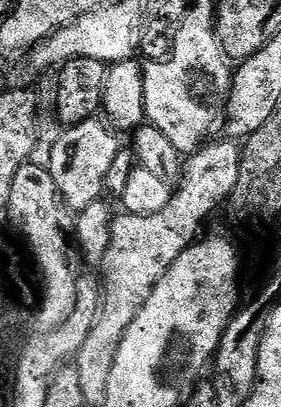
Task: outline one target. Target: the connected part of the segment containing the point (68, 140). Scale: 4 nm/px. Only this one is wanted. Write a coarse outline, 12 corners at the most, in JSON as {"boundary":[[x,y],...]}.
{"boundary":[[104,120],[68,126],[47,168],[70,210],[102,196],[119,150]]}

